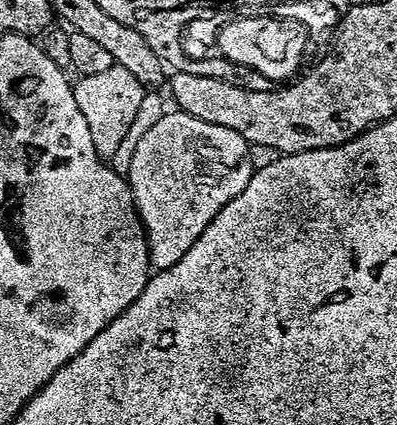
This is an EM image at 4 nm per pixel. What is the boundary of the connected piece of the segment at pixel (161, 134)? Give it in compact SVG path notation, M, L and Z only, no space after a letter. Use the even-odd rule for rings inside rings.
M164 111L163 117L146 130L137 142L125 175L127 185L131 187L135 209L147 235L152 269L168 268L181 262L189 246L201 238L205 226L209 226L219 211L233 202L233 198L237 198L245 186L249 186L252 171L248 142L241 138L241 134L237 134L237 130L213 126L213 122L201 122L201 118L193 118L193 114L188 112Z

